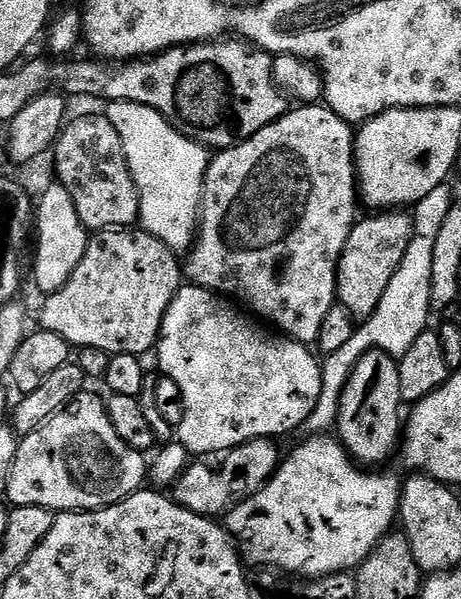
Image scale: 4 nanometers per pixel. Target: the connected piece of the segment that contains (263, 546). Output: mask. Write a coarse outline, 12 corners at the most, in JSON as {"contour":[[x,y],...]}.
{"contour":[[307,437],[225,515],[251,567],[350,572],[399,479]]}

